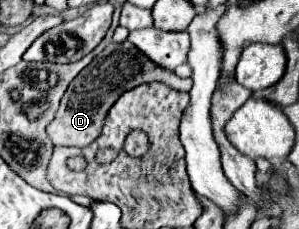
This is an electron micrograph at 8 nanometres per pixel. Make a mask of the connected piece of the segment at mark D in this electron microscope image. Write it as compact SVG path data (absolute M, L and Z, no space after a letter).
M113 42L109 44L101 54L97 54L87 68L81 70L81 74L69 84L57 118L49 124L47 134L53 140L55 146L89 146L99 134L105 124L109 108L117 102L117 98L131 90L133 86L145 84L145 82L163 82L167 86L179 91L190 91L193 86L191 78L177 78L175 72L165 70L151 62L141 50L137 50L131 42Z

